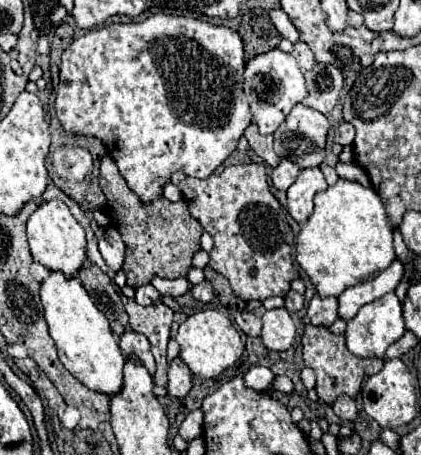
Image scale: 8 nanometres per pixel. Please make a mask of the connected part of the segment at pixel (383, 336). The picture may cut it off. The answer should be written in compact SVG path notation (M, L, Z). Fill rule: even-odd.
M387 293L381 299L363 305L359 313L347 323L347 331L345 331L347 349L357 357L383 357L387 347L393 345L405 333L405 321L401 313L403 309L395 293Z

